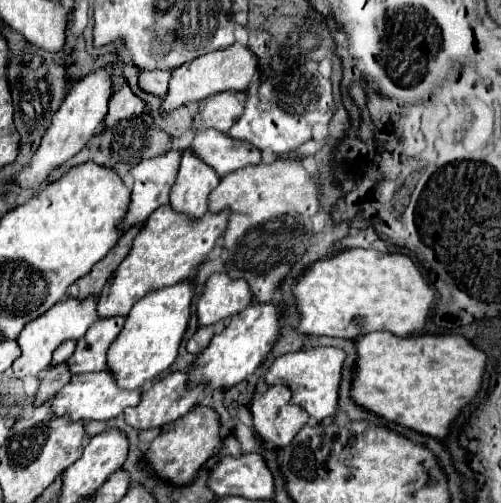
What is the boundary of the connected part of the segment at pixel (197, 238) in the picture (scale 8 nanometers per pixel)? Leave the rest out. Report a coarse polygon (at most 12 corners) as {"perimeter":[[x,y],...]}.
{"perimeter":[[228,212],[148,216],[112,274],[98,316],[126,316],[184,282],[224,234]]}

